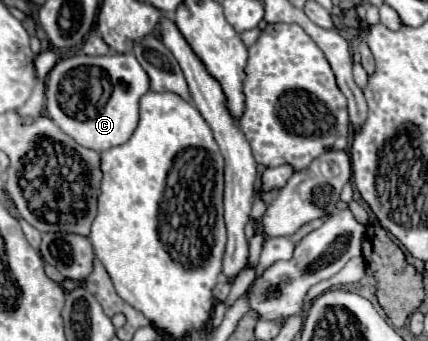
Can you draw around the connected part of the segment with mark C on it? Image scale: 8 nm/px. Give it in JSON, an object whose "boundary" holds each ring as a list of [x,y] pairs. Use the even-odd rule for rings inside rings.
{"boundary":[[[112,53],[102,57],[72,55],[66,59],[60,59],[48,73],[46,113],[78,145],[94,149],[94,151],[106,151],[130,139],[130,135],[134,133],[134,127],[138,125],[138,101],[144,93],[148,93],[148,89],[150,89],[148,75],[140,67],[140,63],[134,59],[132,53]]]}

